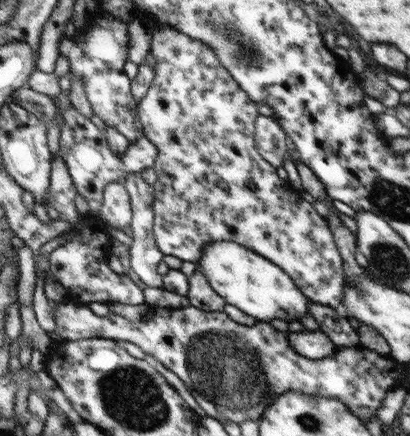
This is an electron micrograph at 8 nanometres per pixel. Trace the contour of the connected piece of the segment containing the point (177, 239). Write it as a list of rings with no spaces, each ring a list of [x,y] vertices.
[[[160,25],[151,33],[151,43],[149,52],[154,57],[155,63],[153,66],[154,76],[150,82],[148,90],[140,104],[137,106],[137,112],[140,115],[141,134],[146,137],[156,147],[156,159],[154,159],[154,173],[156,173],[156,182],[153,184],[153,202],[151,209],[153,212],[152,222],[152,238],[158,247],[158,250],[164,254],[170,254],[174,258],[179,258],[181,261],[195,263],[203,253],[203,248],[212,241],[232,241],[240,243],[240,246],[246,247],[248,250],[253,250],[256,254],[263,255],[264,258],[270,259],[276,266],[281,267],[288,275],[292,282],[300,288],[304,296],[308,300],[324,306],[329,306],[337,311],[340,315],[344,309],[341,305],[344,300],[344,284],[343,280],[343,261],[342,255],[339,253],[338,247],[335,245],[334,236],[331,234],[331,228],[326,228],[326,222],[314,212],[314,208],[310,204],[302,204],[302,200],[290,192],[282,180],[276,176],[274,167],[270,163],[264,161],[260,154],[256,154],[254,150],[255,140],[252,140],[252,120],[258,117],[256,106],[250,102],[250,96],[238,85],[231,77],[231,74],[222,66],[215,55],[215,52],[198,39],[193,39],[187,34],[181,33],[174,27],[168,25]]]

